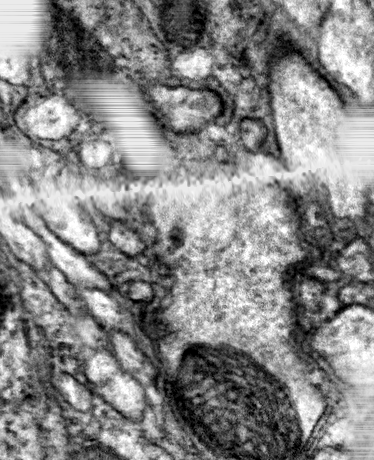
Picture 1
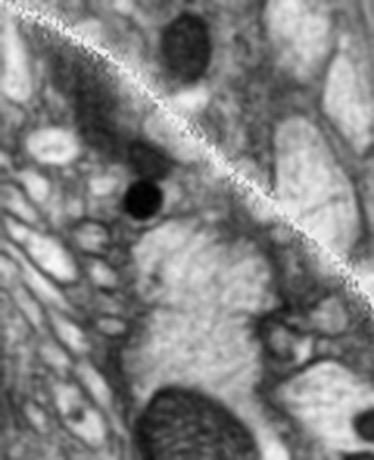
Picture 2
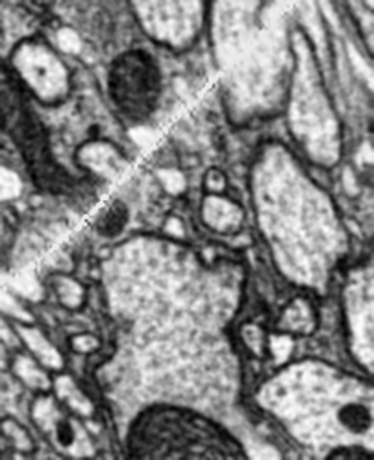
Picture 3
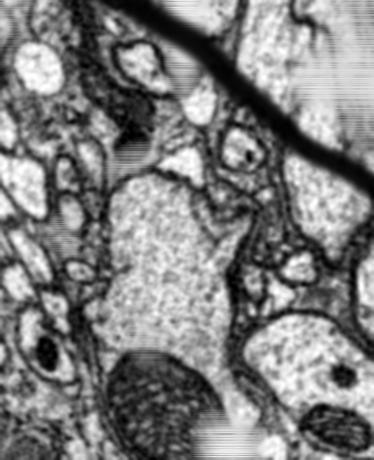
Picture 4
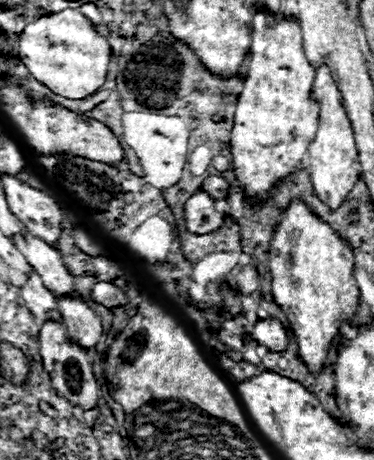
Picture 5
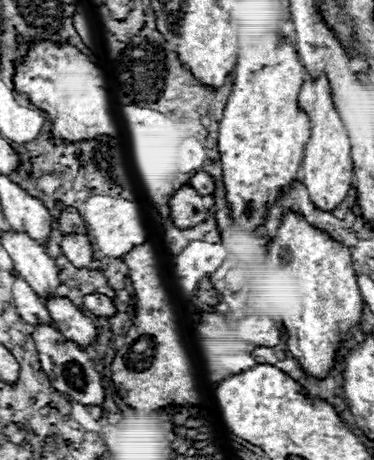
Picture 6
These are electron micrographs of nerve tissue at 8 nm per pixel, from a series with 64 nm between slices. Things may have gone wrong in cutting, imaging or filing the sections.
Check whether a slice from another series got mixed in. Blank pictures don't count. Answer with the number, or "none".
none

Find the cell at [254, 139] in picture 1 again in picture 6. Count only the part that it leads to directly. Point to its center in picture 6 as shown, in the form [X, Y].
[202, 181]

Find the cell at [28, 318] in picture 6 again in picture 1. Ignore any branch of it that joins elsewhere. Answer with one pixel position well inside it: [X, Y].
[93, 335]

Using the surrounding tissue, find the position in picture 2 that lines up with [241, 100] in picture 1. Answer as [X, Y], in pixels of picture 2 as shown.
[240, 133]

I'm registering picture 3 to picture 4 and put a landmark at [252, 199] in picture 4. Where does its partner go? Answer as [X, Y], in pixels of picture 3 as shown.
[233, 259]

